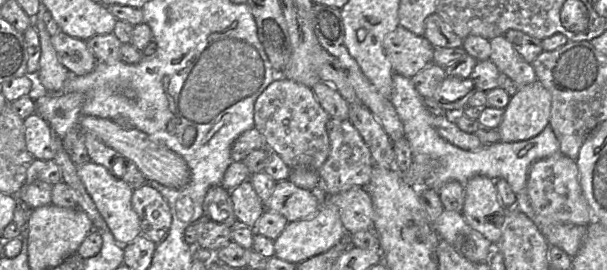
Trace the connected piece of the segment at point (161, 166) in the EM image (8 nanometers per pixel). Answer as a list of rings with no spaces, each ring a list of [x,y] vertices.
[[[82,115],[79,124],[85,132],[94,134],[105,145],[132,161],[148,182],[155,181],[174,189],[182,188],[190,182],[191,172],[186,161],[161,142],[151,139],[143,131],[135,127],[125,129],[112,119],[93,115]]]

